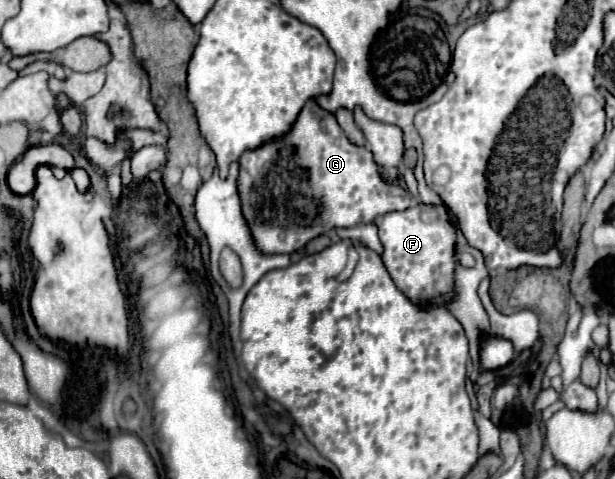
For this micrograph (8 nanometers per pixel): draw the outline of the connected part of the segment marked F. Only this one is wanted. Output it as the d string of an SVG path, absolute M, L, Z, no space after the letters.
M414 205L406 211L382 215L378 221L378 235L384 245L384 265L396 287L414 303L432 301L444 305L452 295L454 275L454 229L456 219L450 211L434 205Z

